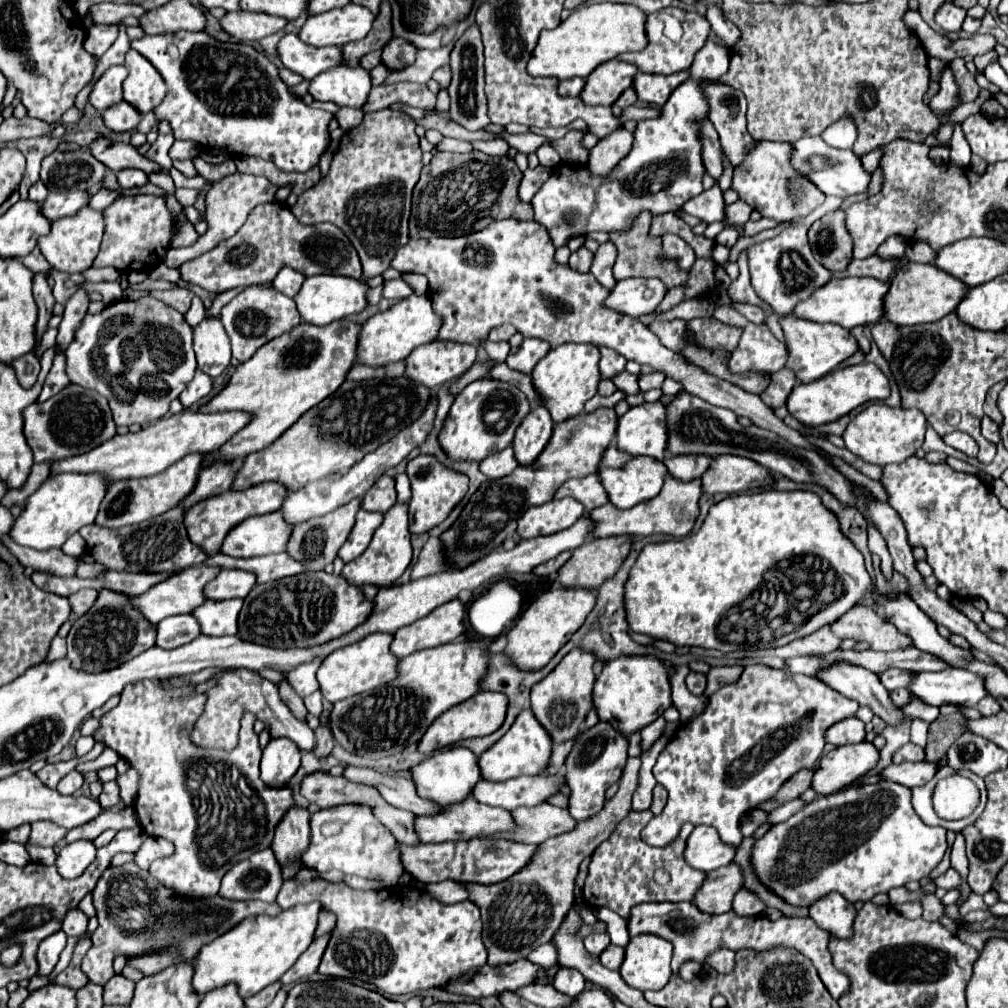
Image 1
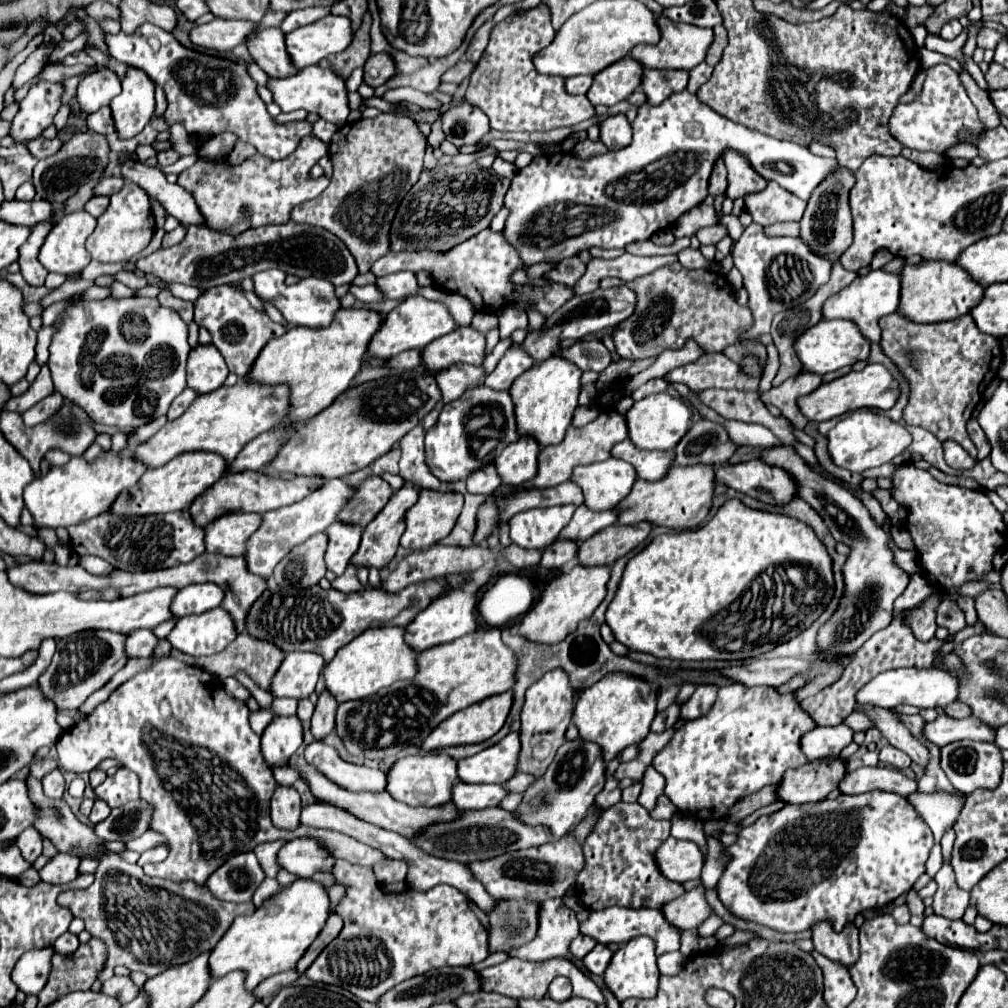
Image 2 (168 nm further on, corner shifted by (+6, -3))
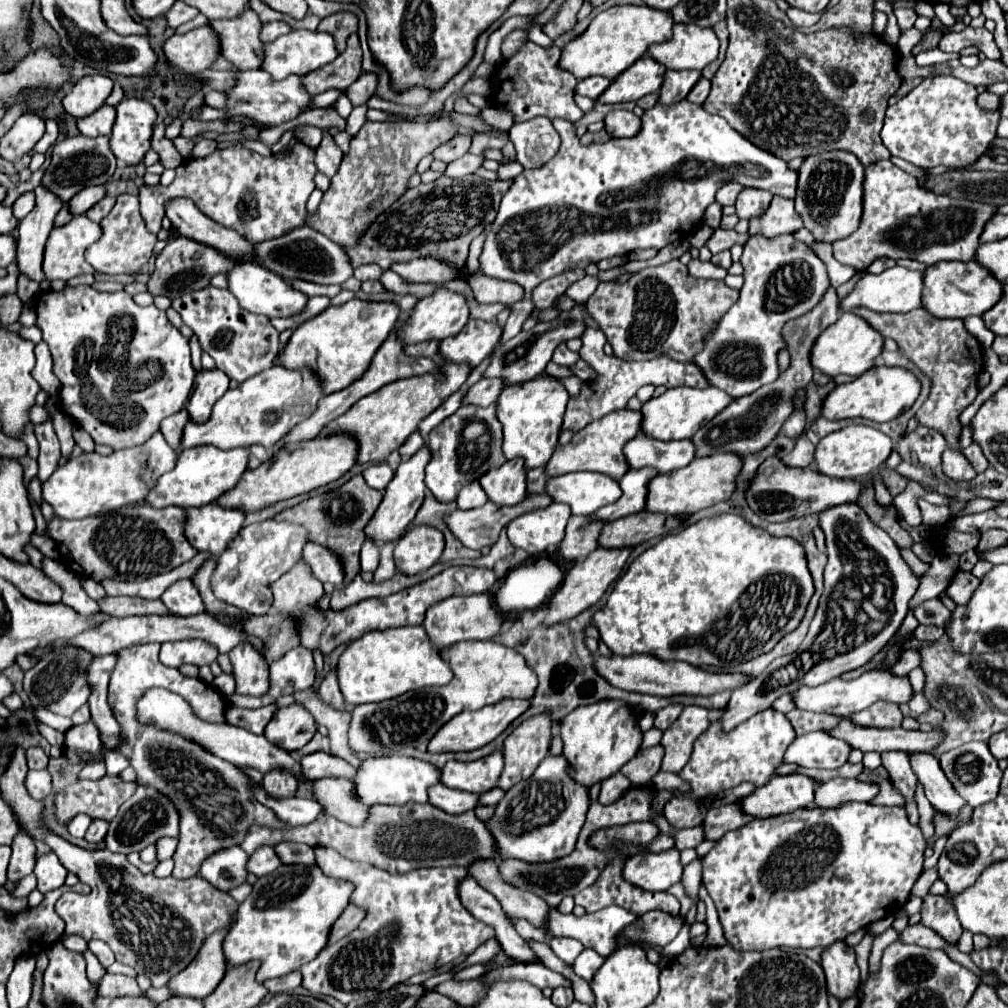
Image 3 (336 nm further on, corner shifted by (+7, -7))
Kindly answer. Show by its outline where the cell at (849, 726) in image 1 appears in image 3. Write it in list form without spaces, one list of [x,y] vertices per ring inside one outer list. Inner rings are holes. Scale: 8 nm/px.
[[[824,731],[806,733],[794,739],[786,749],[786,763],[798,767],[816,767],[816,769],[838,769],[848,761],[850,745],[846,741],[834,739]]]

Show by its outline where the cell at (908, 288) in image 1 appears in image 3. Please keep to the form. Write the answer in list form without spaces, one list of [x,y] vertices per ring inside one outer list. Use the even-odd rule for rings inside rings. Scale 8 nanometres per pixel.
[[[940,261],[926,269],[922,301],[924,309],[940,319],[964,319],[968,315],[982,315],[992,309],[1002,297],[1002,283],[990,275],[978,261]]]

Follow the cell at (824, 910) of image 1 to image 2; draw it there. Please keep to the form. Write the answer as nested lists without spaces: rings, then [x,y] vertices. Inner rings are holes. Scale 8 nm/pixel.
[[[815,923],[815,927],[811,927],[811,933],[813,947],[821,955],[839,961],[845,967],[859,959],[859,929],[855,927],[855,923],[847,923],[847,927],[839,933],[833,931],[831,923]]]

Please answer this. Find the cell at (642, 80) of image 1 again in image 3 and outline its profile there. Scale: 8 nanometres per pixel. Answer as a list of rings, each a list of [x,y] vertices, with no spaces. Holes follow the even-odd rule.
[[[666,71],[662,89],[658,91],[660,103],[670,105],[686,99],[686,95],[698,83],[700,77],[702,77],[700,71]]]

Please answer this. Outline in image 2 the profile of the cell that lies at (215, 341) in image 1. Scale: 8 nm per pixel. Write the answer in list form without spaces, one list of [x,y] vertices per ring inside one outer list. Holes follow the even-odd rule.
[[[213,343],[197,345],[189,353],[187,361],[187,385],[199,393],[211,393],[223,385],[229,375],[225,359],[219,355]]]

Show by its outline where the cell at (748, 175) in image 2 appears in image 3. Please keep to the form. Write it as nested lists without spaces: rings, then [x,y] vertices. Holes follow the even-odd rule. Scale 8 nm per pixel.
[[[746,187],[742,191],[742,195],[738,195],[736,215],[740,219],[754,219],[754,217],[758,217],[758,215],[762,215],[766,211],[766,207],[770,205],[770,199],[772,199],[770,191]]]

